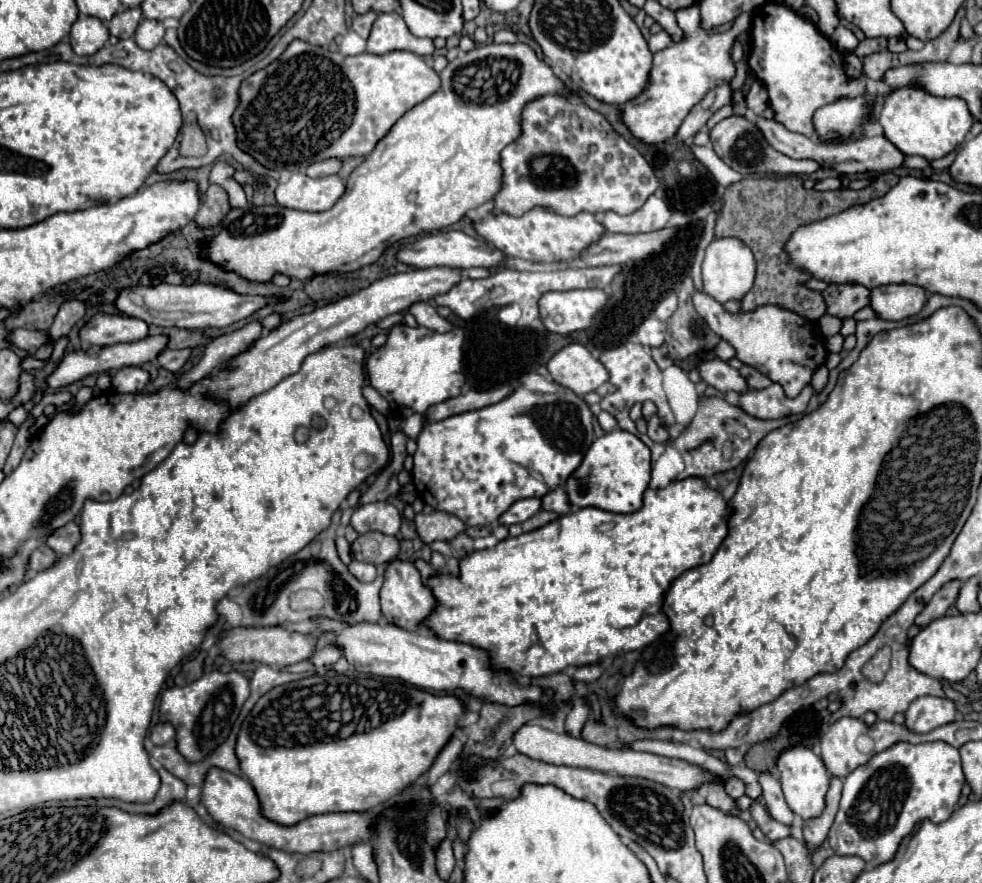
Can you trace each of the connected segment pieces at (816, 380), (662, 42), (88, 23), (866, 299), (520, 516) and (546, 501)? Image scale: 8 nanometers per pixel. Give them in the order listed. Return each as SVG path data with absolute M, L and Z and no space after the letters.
M822 365L822 367L816 369L816 373L814 373L810 385L812 385L812 389L814 389L816 393L820 393L820 391L826 387L826 383L828 383L828 367Z
M660 31L660 33L656 33L656 35L652 35L652 37L648 39L648 47L650 47L652 53L666 49L670 43L672 43L672 39L670 39L670 35L668 35L666 31Z
M80 15L70 31L70 45L78 55L92 55L108 41L108 29L96 17Z
M828 285L822 295L828 313L840 319L852 317L856 311L870 305L870 289L864 289L864 285Z
M520 499L516 501L502 517L500 523L504 525L514 525L514 523L524 523L526 519L530 519L532 515L536 515L540 511L540 499Z
M558 487L554 491L550 491L548 495L542 497L542 509L546 511L556 511L560 515L570 513L572 505L568 505L568 493L564 493L564 487Z

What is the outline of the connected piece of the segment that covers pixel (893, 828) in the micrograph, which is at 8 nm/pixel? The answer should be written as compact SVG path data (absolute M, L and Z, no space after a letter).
M942 741L920 745L896 743L876 753L866 765L854 769L844 779L840 809L828 833L830 847L836 851L836 855L856 855L874 867L884 865L892 861L892 857L896 857L902 839L912 833L916 823L924 819L930 819L932 823L944 823L948 821L948 817L952 817L956 803L960 799L962 785L964 785L964 771L956 747Z

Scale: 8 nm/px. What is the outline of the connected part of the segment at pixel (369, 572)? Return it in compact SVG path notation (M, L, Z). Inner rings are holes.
M352 561L348 565L348 571L358 579L358 581L374 581L376 579L376 567L372 563L362 563L362 561Z

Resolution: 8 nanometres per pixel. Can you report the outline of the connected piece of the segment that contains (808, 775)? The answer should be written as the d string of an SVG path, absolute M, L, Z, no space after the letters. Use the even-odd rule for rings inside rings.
M798 745L798 747L784 751L778 757L778 769L780 769L780 783L782 783L782 791L784 791L788 807L796 815L800 815L804 821L808 821L808 817L816 817L816 813L820 813L820 809L824 809L824 797L826 797L828 785L830 785L830 773L824 767L822 759L818 759L812 753L812 749Z

